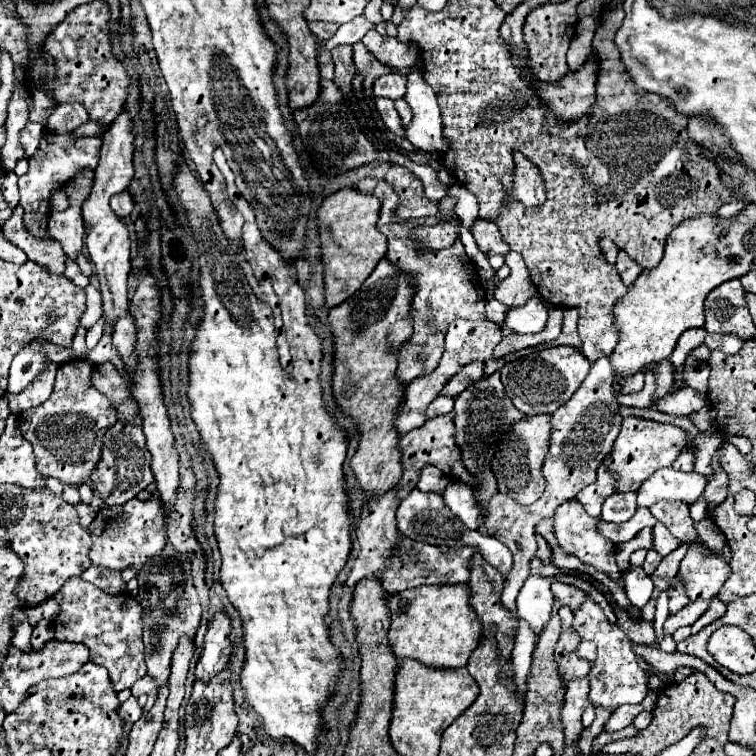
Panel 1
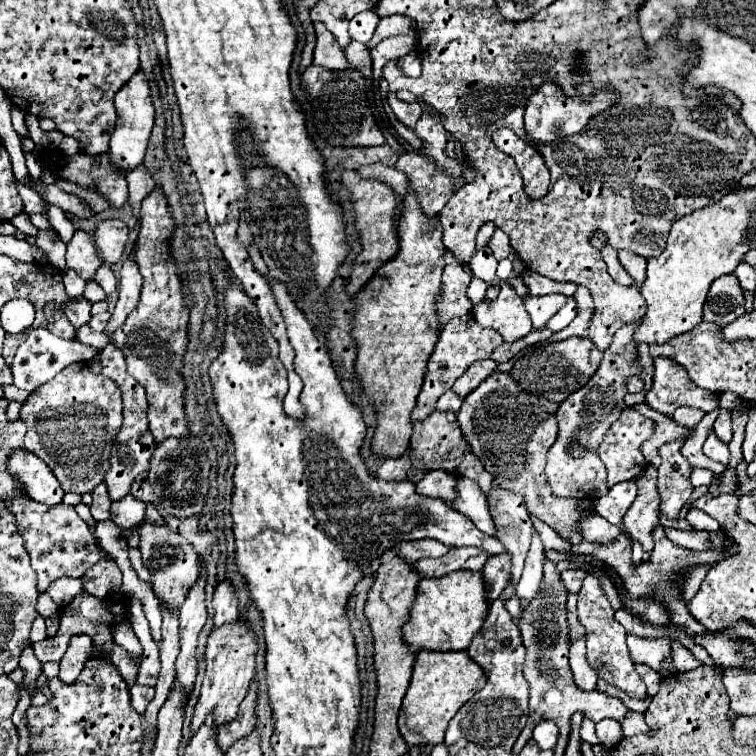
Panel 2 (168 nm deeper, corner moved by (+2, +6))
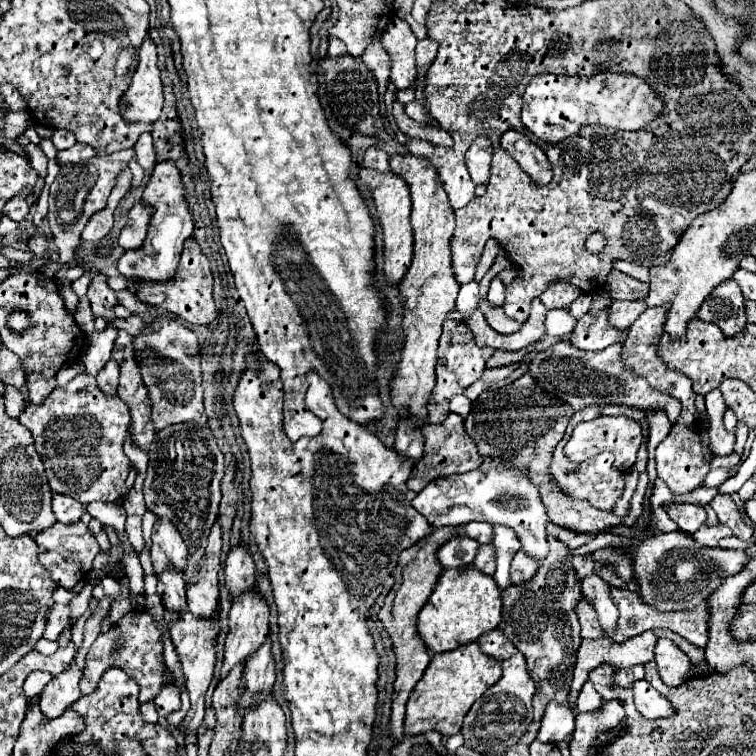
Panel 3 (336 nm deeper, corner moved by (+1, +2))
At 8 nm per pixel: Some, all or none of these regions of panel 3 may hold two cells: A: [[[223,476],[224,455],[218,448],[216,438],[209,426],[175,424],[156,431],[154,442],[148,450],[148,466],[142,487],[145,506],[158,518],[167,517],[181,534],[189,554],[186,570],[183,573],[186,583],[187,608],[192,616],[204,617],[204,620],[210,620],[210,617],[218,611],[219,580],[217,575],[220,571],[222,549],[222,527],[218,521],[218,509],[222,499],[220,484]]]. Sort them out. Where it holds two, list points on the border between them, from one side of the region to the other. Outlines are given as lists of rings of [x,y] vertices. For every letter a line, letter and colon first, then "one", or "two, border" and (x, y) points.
A: two, border (217, 520), (209, 529), (207, 544), (199, 561), (195, 577), (192, 583), (186, 586)

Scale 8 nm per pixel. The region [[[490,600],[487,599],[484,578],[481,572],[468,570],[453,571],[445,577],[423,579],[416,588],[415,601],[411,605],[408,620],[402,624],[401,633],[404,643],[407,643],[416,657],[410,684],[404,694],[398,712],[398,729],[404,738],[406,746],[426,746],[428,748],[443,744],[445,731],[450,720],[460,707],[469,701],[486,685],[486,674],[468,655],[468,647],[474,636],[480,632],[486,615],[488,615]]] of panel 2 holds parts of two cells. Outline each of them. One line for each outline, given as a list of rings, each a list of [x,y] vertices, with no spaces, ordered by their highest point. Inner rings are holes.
[[[460,570],[453,571],[445,577],[421,578],[408,620],[402,624],[404,643],[407,643],[415,653],[420,650],[438,652],[468,650],[470,642],[480,632],[488,615],[489,604],[481,572]]]
[[[467,650],[417,652],[410,684],[404,694],[397,719],[398,729],[406,746],[430,748],[443,744],[450,720],[466,701],[484,688],[484,685],[486,685],[486,674],[470,659]]]

